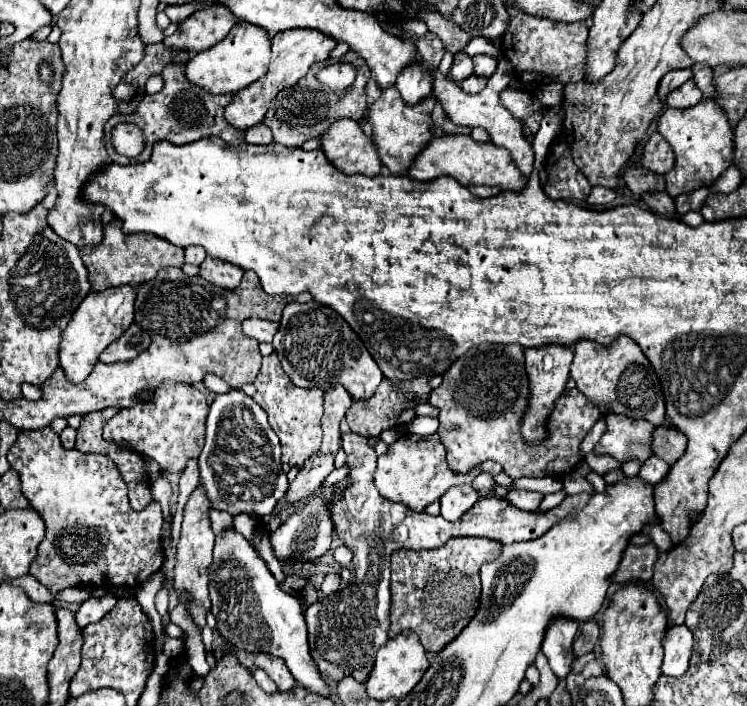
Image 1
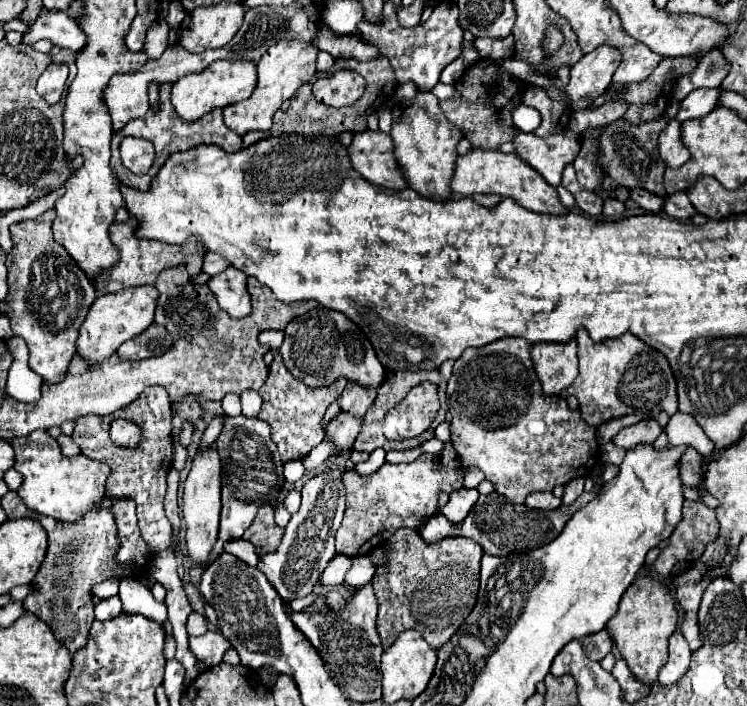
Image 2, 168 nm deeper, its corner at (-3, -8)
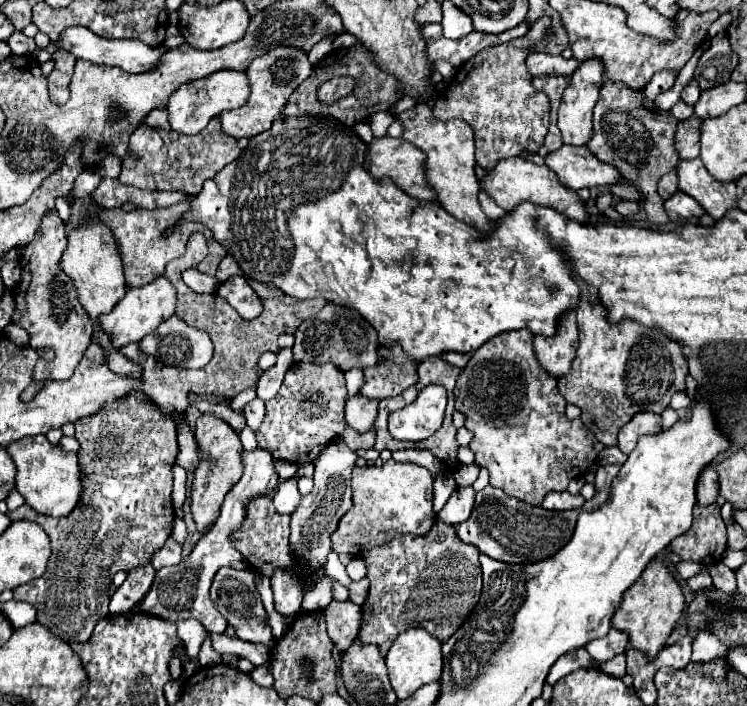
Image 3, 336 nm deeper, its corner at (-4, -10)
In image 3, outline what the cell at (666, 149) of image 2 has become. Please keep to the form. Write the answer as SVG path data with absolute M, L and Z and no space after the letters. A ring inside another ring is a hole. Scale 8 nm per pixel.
M690 116L676 126L674 148L682 160L690 160L700 154L700 122L702 120L698 116Z

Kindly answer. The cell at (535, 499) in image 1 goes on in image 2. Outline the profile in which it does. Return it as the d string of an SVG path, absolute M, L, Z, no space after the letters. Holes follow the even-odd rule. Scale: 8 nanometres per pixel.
M535 492L531 496L527 496L525 504L529 508L543 508L543 510L553 510L553 508L559 508L561 506L561 498L553 496L551 492Z

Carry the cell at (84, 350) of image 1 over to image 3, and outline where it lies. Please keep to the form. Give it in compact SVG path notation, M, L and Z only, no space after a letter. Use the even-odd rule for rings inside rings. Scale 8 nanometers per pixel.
M158 276L154 282L150 282L146 286L130 288L124 294L124 298L112 308L112 312L100 314L98 324L100 324L102 332L110 336L112 346L122 348L130 342L140 342L146 334L154 332L166 318L170 318L174 314L174 308L176 308L176 290L164 276Z

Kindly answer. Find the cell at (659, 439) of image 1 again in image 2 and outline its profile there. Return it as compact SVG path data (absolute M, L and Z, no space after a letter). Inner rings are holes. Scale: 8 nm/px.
M687 448L687 452L681 456L679 468L685 486L697 488L703 482L703 458L695 448Z

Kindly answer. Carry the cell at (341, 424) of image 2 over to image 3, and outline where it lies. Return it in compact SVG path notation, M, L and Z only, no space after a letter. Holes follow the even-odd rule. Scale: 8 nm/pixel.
M350 398L346 402L346 410L344 410L344 420L346 424L356 430L358 434L368 432L374 426L374 418L376 418L376 408L378 402L370 400L370 398Z

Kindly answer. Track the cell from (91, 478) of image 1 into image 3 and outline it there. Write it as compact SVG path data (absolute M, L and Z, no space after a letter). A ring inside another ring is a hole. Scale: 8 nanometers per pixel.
M42 434L16 440L6 450L10 452L18 470L16 490L24 496L30 508L52 518L64 518L74 510L82 494L82 468L78 462L78 454L60 450L58 446L50 444Z

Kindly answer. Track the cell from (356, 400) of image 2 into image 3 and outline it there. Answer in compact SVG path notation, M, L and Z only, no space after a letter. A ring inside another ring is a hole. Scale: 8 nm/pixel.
M378 348L378 364L372 370L364 370L364 386L358 390L360 396L372 400L392 398L402 390L414 386L418 382L416 366L418 362L410 362L406 354L398 348Z

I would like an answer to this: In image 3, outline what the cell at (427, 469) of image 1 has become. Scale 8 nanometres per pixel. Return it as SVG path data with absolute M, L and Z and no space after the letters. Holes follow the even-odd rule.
M388 460L366 468L352 470L352 508L342 516L334 532L332 550L360 558L374 546L390 542L396 534L424 536L436 522L432 510L432 474L418 464L398 464Z

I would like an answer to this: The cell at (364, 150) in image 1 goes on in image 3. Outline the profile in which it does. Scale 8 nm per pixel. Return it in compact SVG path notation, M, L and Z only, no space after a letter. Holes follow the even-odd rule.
M392 136L374 138L368 144L366 170L376 180L382 180L384 176L390 178L398 188L402 188L406 194L418 200L436 200L436 194L432 192L432 188L426 184L426 178L424 178L424 154L418 152L416 146L408 144L404 138L392 138Z

